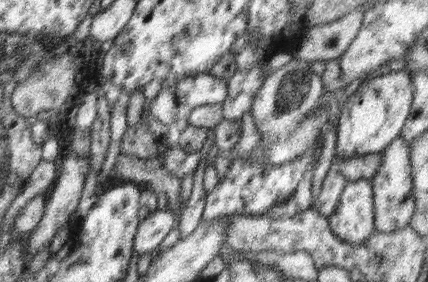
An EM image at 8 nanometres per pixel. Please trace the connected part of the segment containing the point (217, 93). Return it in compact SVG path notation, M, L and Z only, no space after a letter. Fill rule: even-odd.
M205 73L180 81L172 91L179 107L178 117L186 118L199 105L221 104L228 93L228 82Z

